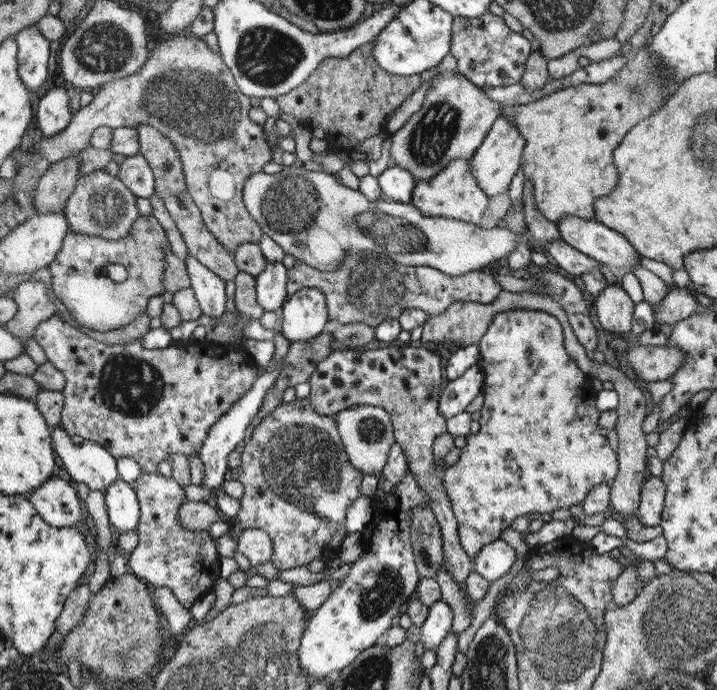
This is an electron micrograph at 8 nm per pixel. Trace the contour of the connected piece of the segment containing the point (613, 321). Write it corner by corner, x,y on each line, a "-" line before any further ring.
607,284
605,290
595,298
595,316
597,322
603,326
607,332
617,332
617,334
627,334
629,322
631,322
631,312
633,302
629,296
623,292
623,288
615,284

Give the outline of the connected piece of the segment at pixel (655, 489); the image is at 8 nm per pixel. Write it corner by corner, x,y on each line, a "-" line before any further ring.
651,476
649,480
645,480
645,486
641,488
641,508
637,512
637,518
643,526
657,526
663,520
663,496
667,496
667,488
663,488
663,484
665,482
661,478

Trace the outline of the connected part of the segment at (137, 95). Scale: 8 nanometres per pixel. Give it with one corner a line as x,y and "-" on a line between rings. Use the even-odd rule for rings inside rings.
169,34
167,38
159,40
155,48
151,48
149,60
145,60
139,72
135,72
133,76
105,82
99,90
95,90
93,100
71,116
71,122
63,132
59,132
53,138
41,138
41,142
33,146
33,152
43,154
53,164
89,148
91,134
97,128
117,130
117,128
149,126
157,130
161,136
169,138
173,142
173,148
179,152
187,192
191,200
197,204
205,226
215,236
215,240
229,254
233,254
241,244
257,244
263,236
261,226
257,224
257,220
253,220
253,216
245,206
243,188
249,176
257,174
271,160
271,152
267,146
269,142
265,140
261,128
253,124
253,120
249,118
249,108
251,108
249,96
245,96
237,88
237,82
233,80
233,74
221,60
219,52
211,52
199,36
187,38

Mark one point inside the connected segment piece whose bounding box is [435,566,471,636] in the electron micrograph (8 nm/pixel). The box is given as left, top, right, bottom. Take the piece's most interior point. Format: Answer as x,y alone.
450,593

